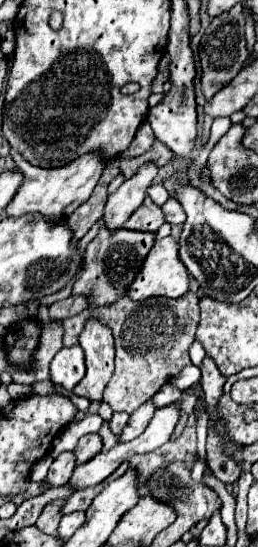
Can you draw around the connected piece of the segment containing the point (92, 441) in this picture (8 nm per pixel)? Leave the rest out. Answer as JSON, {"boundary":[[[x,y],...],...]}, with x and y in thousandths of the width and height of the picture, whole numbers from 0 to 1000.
{"boundary":[[[380,792],[364,795],[326,795],[310,799],[295,821],[287,821],[287,835],[295,835],[295,850],[318,850],[333,843],[349,843],[364,832],[380,832],[395,821],[395,803]]]}

